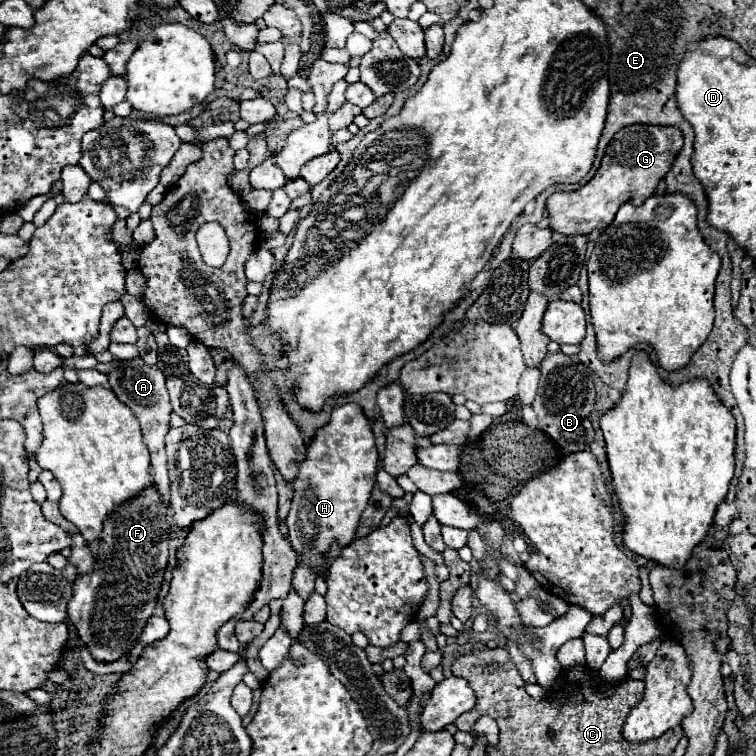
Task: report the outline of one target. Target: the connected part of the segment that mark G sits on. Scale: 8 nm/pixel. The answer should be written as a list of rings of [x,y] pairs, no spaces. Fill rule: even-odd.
[[[630,125],[620,129],[606,147],[600,169],[584,187],[572,193],[552,193],[548,197],[546,211],[550,229],[560,235],[590,235],[594,229],[606,229],[628,199],[632,199],[634,205],[642,205],[642,201],[654,193],[656,185],[672,167],[682,143],[682,133],[672,127]]]

